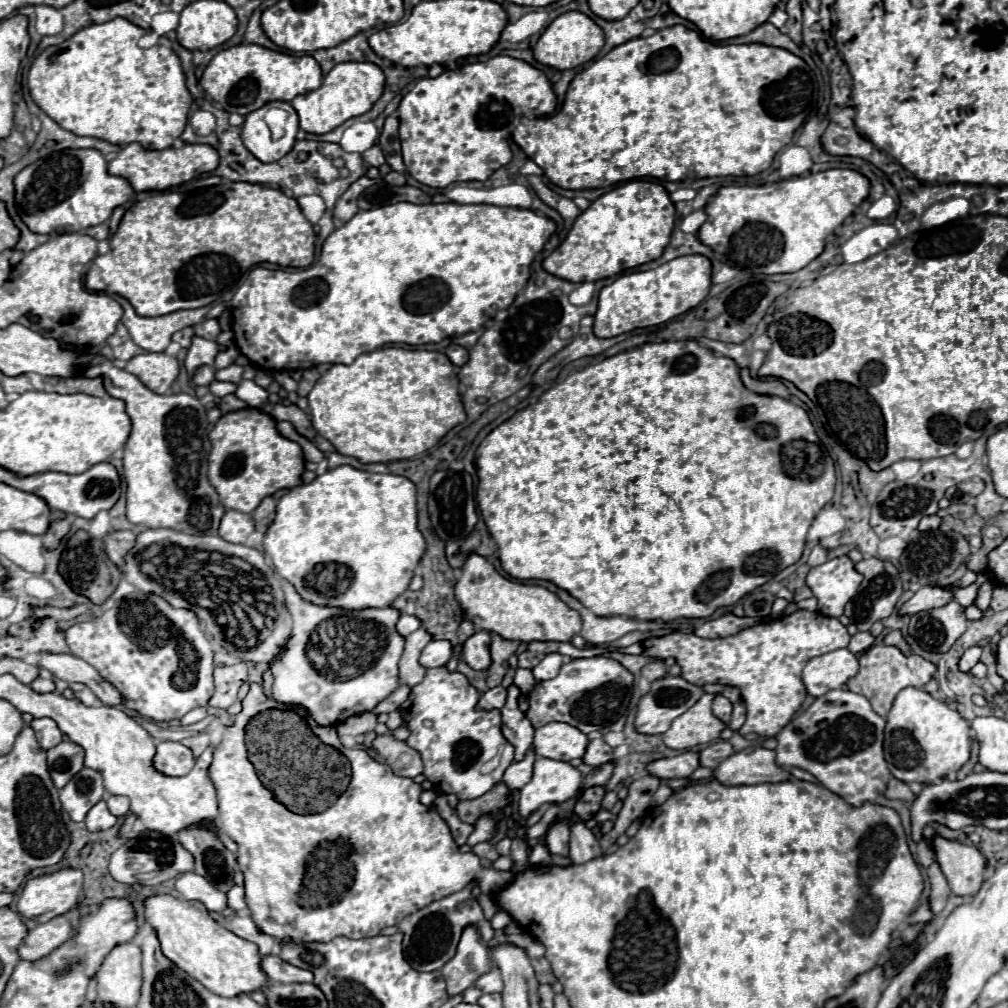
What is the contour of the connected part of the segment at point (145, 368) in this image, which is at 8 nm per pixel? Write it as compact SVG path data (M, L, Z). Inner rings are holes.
M142 353L132 357L124 369L154 393L164 395L178 375L178 361L166 353Z

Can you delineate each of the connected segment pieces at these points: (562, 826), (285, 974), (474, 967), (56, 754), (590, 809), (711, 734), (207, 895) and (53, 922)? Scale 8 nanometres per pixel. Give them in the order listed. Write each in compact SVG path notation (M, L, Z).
M556 821L548 833L546 833L546 845L548 851L554 855L562 855L568 857L568 821Z
M276 955L264 957L262 969L266 971L270 981L280 981L280 983L310 983L314 979L314 975L308 969L294 967Z
M468 927L464 929L462 939L458 943L456 957L442 967L448 997L460 995L464 989L474 985L474 981L486 971L490 971L488 947L480 943L476 927Z
M68 739L48 751L48 771L56 785L62 789L84 767L84 749Z
M596 787L596 789L586 789L582 793L582 797L576 801L574 805L574 813L582 819L582 821L588 821L592 819L598 811L600 811L600 801L604 797L604 787Z
M704 693L686 713L672 721L670 729L662 735L670 749L686 751L720 737L726 725L712 713L712 697L714 695Z
M184 873L176 879L176 891L188 901L200 901L208 911L222 913L226 909L226 895L220 893L210 881L196 873Z
M58 915L46 923L38 923L32 931L28 931L28 935L18 947L20 959L38 961L40 957L46 957L48 953L52 953L56 945L62 945L64 941L68 941L68 937L72 937L72 925L64 915Z

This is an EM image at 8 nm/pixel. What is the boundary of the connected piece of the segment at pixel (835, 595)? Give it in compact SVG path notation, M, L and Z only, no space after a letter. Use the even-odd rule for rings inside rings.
M848 555L828 559L812 567L806 575L806 585L818 599L818 613L828 617L840 617L844 613L844 605L856 595L860 583L862 577Z

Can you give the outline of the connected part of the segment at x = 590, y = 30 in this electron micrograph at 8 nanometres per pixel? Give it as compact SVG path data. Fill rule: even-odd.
M568 11L568 13L558 15L544 29L544 33L540 35L538 43L534 45L534 59L538 63L554 67L558 71L574 69L574 67L580 67L580 65L592 61L600 53L602 45L604 45L604 33L602 33L602 29L588 15L584 15L580 11Z

